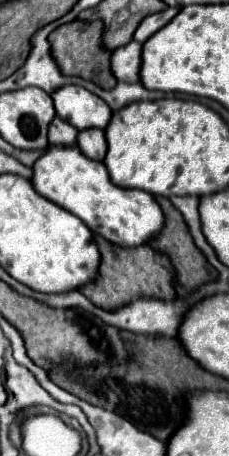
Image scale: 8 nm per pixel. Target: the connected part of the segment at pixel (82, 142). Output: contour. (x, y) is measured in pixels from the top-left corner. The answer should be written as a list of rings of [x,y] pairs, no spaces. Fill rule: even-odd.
[[[81,131],[77,137],[77,145],[81,153],[93,161],[103,161],[107,155],[105,131]]]

